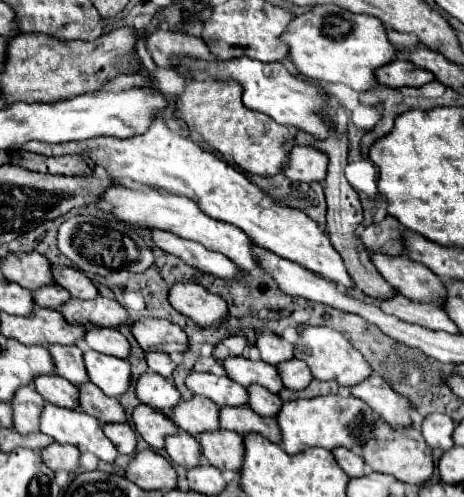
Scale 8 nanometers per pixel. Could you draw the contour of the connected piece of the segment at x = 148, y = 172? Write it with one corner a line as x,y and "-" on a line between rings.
155,118
147,134
135,138
93,138
85,142
67,142
49,146
45,142
27,142
23,150
43,154
43,156
63,156
63,154
87,154
95,164
103,166
119,182
137,182
153,188
163,188
171,194
191,198
199,208
221,222
229,222
249,234
257,246
279,254
291,262
301,264
303,268
337,282
345,288
353,288
355,282
347,274
343,258
331,246
327,234
321,226
311,220
303,210
289,208
277,202
273,196
265,194
257,184
253,184
241,170
229,166
215,154
203,150
199,144
177,136
171,132
161,118

